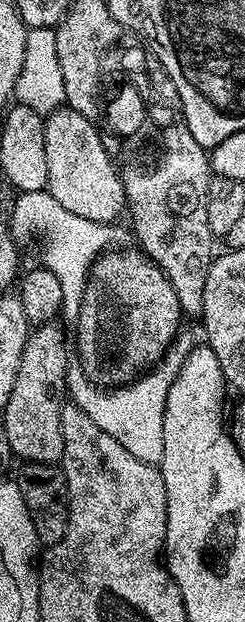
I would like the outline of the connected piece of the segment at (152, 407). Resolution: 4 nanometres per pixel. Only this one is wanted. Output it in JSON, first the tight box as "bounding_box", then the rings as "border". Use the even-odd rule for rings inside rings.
{"bounding_box":[66,333,192,464],"border":[[[185,333],[179,334],[157,366],[113,389],[103,389],[81,369],[67,370],[66,390],[69,402],[84,409],[86,416],[92,420],[92,425],[97,425],[104,429],[104,433],[108,433],[108,437],[120,441],[120,445],[124,445],[124,449],[128,449],[136,461],[161,464],[164,457],[164,405],[168,401],[168,389],[191,346],[192,340]]]}

